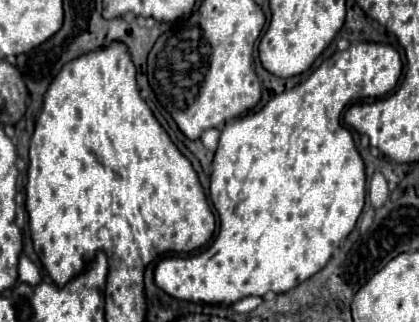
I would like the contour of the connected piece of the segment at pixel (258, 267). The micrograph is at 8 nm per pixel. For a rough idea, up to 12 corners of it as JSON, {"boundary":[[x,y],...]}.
{"boundary":[[394,47],[336,51],[228,121],[212,245],[164,257],[182,301],[290,291],[366,199],[342,109],[388,95]]}

